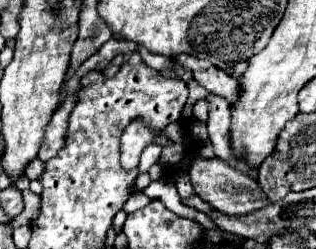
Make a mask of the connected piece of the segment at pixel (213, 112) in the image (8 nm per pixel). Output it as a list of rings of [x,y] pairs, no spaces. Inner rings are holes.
[[[209,94],[207,96],[209,102],[209,140],[213,142],[215,148],[215,156],[225,160],[229,166],[257,178],[257,170],[251,170],[245,162],[237,162],[233,148],[231,148],[231,140],[229,140],[229,126],[231,126],[231,106],[229,102],[225,102],[225,98]]]

